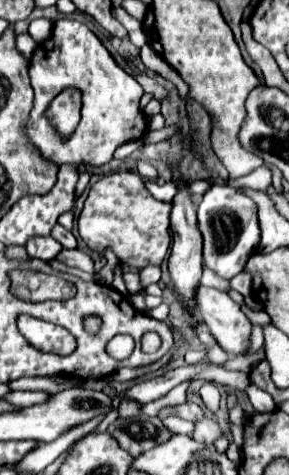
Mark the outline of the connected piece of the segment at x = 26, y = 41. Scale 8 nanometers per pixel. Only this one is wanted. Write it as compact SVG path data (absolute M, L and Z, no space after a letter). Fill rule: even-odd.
M25 32L25 34L19 34L19 36L17 36L17 48L19 48L19 52L23 52L25 58L31 58L33 50L37 48L37 44L35 44L35 40Z

